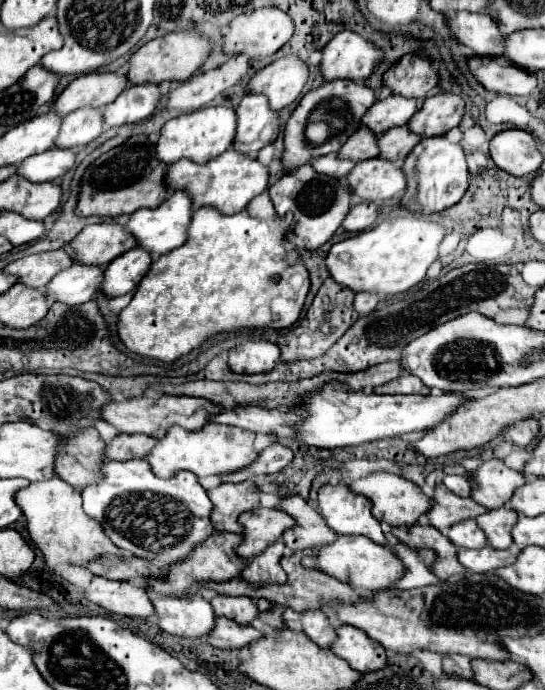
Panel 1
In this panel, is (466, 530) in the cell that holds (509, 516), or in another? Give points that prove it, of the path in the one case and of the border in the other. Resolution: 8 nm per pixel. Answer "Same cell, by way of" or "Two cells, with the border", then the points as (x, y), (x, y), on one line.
Two cells, with the border (476, 519), (477, 525), (485, 532), (485, 535), (487, 536), (488, 546)

